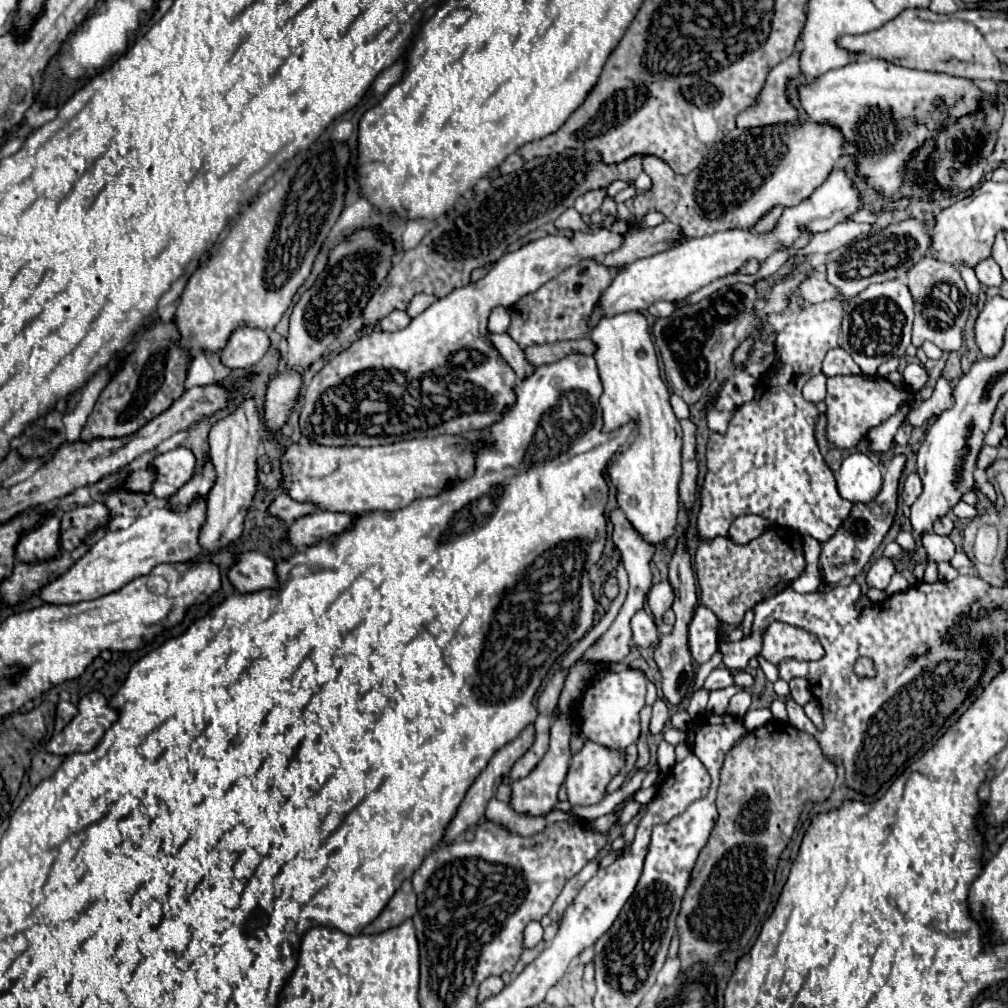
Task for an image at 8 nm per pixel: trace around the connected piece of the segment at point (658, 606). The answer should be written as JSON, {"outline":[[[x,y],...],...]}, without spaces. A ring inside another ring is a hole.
{"outline":[[[662,580],[652,586],[652,590],[648,594],[648,606],[650,606],[650,610],[654,614],[654,622],[658,626],[664,624],[662,616],[666,610],[670,610],[672,600],[674,600],[674,592],[672,592],[672,586],[668,584],[668,580]]]}

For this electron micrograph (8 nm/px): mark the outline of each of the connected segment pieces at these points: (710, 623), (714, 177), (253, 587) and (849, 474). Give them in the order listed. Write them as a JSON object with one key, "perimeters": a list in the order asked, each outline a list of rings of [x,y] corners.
{"perimeters":[[[[698,604],[694,608],[694,616],[688,626],[688,648],[696,664],[704,664],[716,654],[718,650],[716,628],[718,628],[718,620],[714,612],[704,608],[704,604]]],[[[788,122],[788,124],[772,124],[772,126],[760,126],[760,128],[734,128],[732,132],[728,132],[724,136],[724,140],[720,144],[716,144],[708,158],[700,164],[700,168],[696,168],[694,172],[690,172],[688,176],[680,176],[680,174],[674,174],[674,170],[658,156],[644,156],[644,172],[652,178],[652,190],[648,196],[636,196],[634,198],[634,214],[640,216],[640,212],[648,212],[648,208],[660,208],[660,212],[664,212],[666,220],[674,222],[674,224],[680,224],[680,228],[684,230],[686,238],[698,238],[698,236],[706,236],[706,234],[712,234],[712,232],[720,232],[720,230],[732,230],[732,228],[752,228],[752,224],[756,224],[756,220],[768,212],[768,208],[780,204],[780,206],[792,206],[792,204],[798,204],[800,200],[806,200],[832,172],[832,168],[836,166],[838,158],[844,154],[844,144],[846,144],[846,138],[844,134],[840,132],[840,128],[836,126],[830,126],[830,124],[818,124],[818,122]]],[[[240,552],[236,554],[234,566],[228,570],[228,578],[238,592],[256,592],[276,584],[274,562],[260,552]]],[[[850,454],[838,470],[838,492],[850,502],[870,502],[882,486],[882,474],[866,454]]]]}

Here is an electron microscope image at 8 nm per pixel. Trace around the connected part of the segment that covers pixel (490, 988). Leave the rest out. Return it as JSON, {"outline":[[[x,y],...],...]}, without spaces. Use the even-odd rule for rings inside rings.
{"outline":[[[490,976],[486,978],[482,984],[480,984],[480,992],[478,992],[478,1000],[486,1000],[486,998],[492,998],[496,996],[498,992],[502,992],[504,988],[504,982],[500,976]]]}

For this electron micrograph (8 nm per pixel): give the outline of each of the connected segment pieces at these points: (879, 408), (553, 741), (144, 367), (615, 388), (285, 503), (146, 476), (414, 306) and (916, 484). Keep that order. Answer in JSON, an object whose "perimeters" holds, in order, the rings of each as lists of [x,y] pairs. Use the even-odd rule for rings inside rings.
{"perimeters":[[[[832,376],[828,378],[828,440],[836,448],[854,448],[860,440],[866,438],[868,430],[888,420],[896,414],[902,404],[912,404],[914,396],[906,384],[892,384],[882,376]]],[[[558,716],[552,730],[550,730],[550,748],[544,754],[544,758],[540,760],[540,764],[526,778],[512,782],[510,806],[516,812],[542,816],[542,814],[546,814],[546,812],[550,812],[554,808],[554,804],[558,800],[558,790],[560,790],[562,782],[566,780],[568,764],[570,764],[570,758],[572,758],[572,752],[570,752],[570,736],[572,736],[570,724],[572,724],[570,716]]],[[[174,320],[156,322],[138,338],[136,350],[122,362],[122,368],[100,392],[94,410],[82,430],[82,440],[124,438],[138,432],[146,422],[168,410],[182,394],[188,376],[190,356],[180,346],[180,330]]],[[[620,312],[602,316],[592,328],[590,340],[596,344],[596,364],[604,392],[600,406],[604,410],[604,430],[620,428],[628,420],[638,420],[638,436],[622,452],[620,460],[610,464],[608,474],[618,488],[618,504],[632,526],[652,544],[672,536],[678,516],[678,480],[682,428],[670,406],[670,392],[660,378],[658,358],[650,334],[650,324],[642,312]]],[[[278,494],[272,504],[268,506],[268,514],[280,518],[282,522],[290,524],[292,520],[314,512],[316,508],[312,508],[312,504],[296,504],[294,500],[288,500],[288,494]]],[[[146,468],[146,470],[136,470],[132,472],[128,478],[126,478],[126,488],[128,490],[134,490],[134,492],[148,492],[152,488],[152,482],[154,482],[154,476],[152,476],[152,470]]],[[[416,294],[414,298],[412,298],[412,302],[410,302],[410,306],[408,306],[408,316],[418,316],[420,312],[424,312],[430,304],[434,304],[438,298],[436,296],[430,296],[430,294]]],[[[912,472],[912,474],[906,478],[906,482],[904,482],[902,500],[904,500],[904,504],[912,506],[920,494],[922,494],[922,480],[920,480],[920,476],[918,476],[916,472]]]]}

